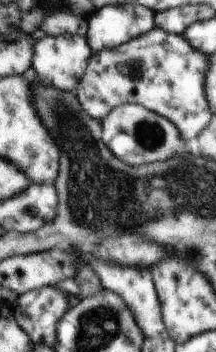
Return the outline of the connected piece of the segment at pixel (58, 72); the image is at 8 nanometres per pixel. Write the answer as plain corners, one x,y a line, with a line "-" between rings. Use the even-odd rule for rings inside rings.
69,34
48,35
35,42
31,72
46,86
52,86
62,92
74,92
93,57
94,52
88,44
87,37

